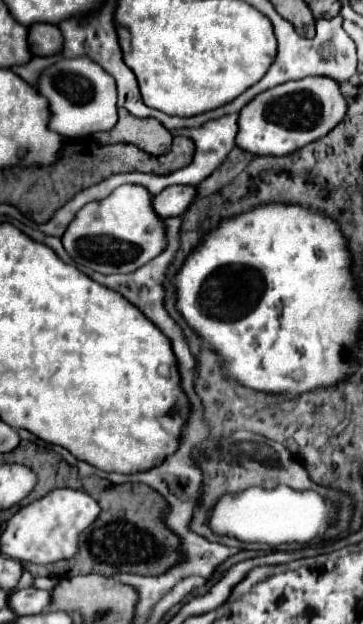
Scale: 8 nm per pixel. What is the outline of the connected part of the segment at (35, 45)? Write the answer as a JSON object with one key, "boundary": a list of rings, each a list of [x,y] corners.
{"boundary":[[[37,23],[29,29],[29,47],[33,55],[51,57],[63,51],[63,35],[57,25]]]}

